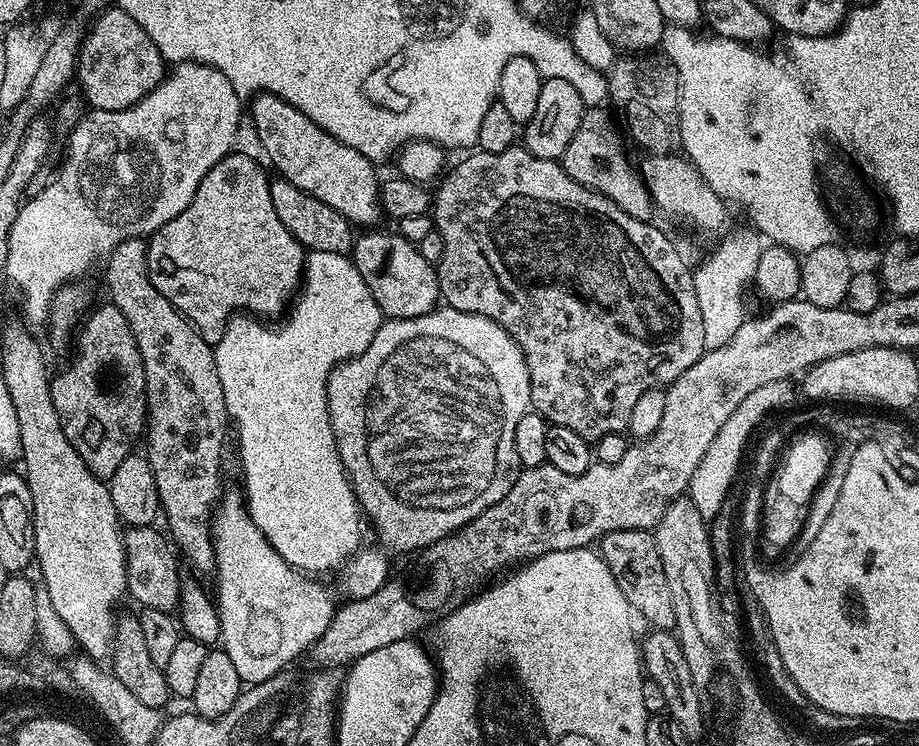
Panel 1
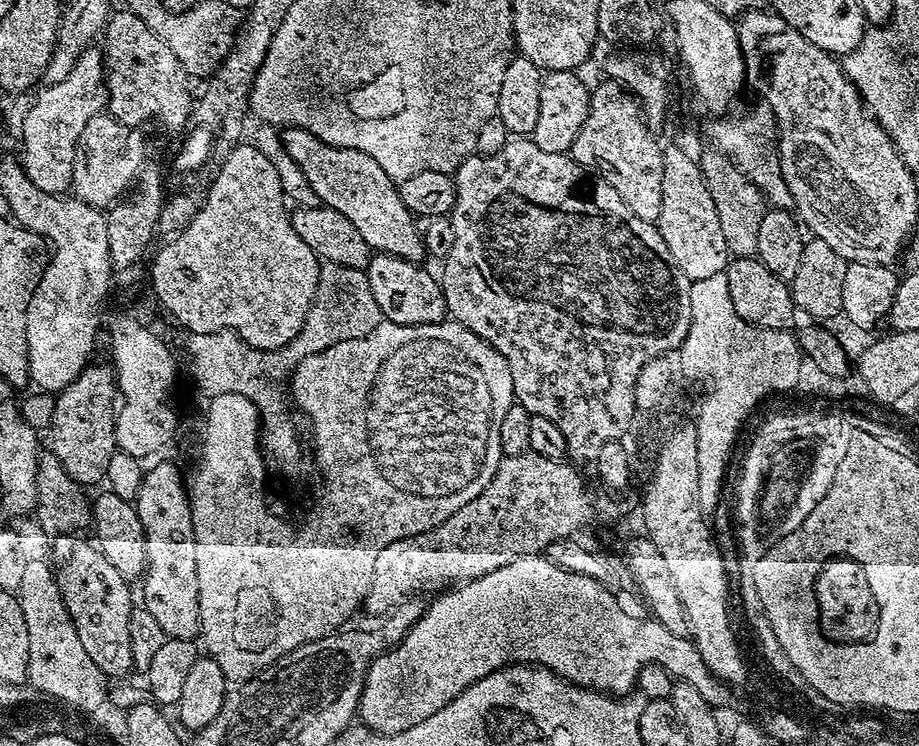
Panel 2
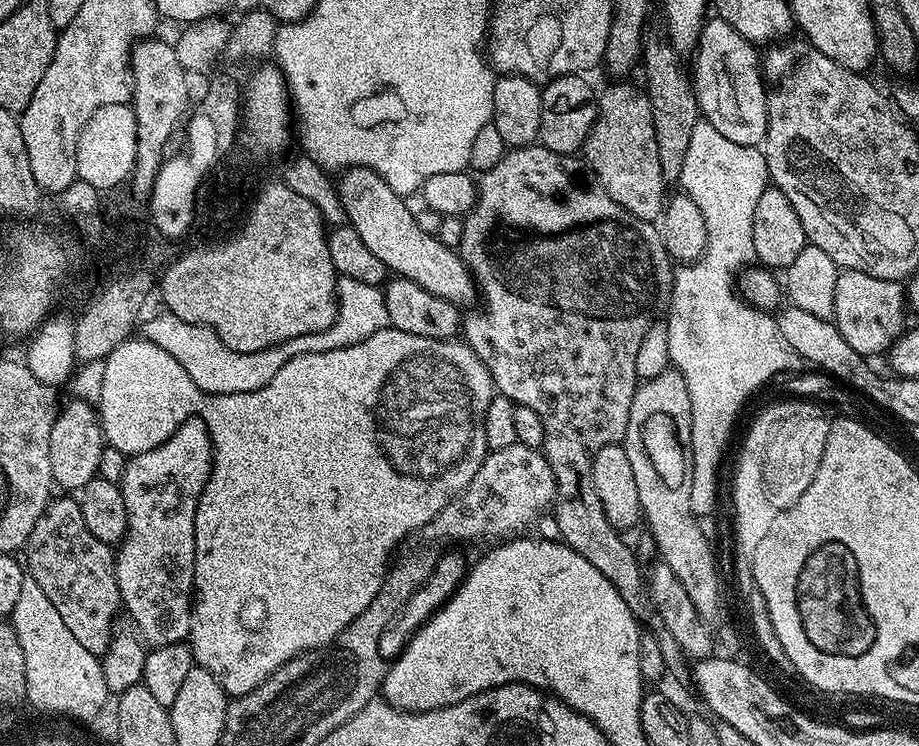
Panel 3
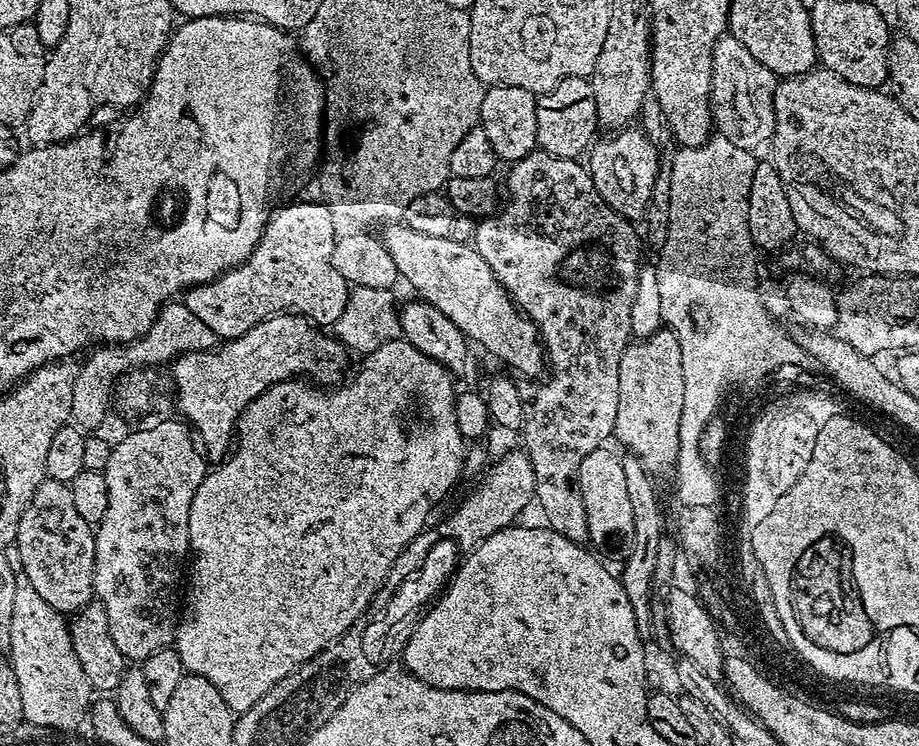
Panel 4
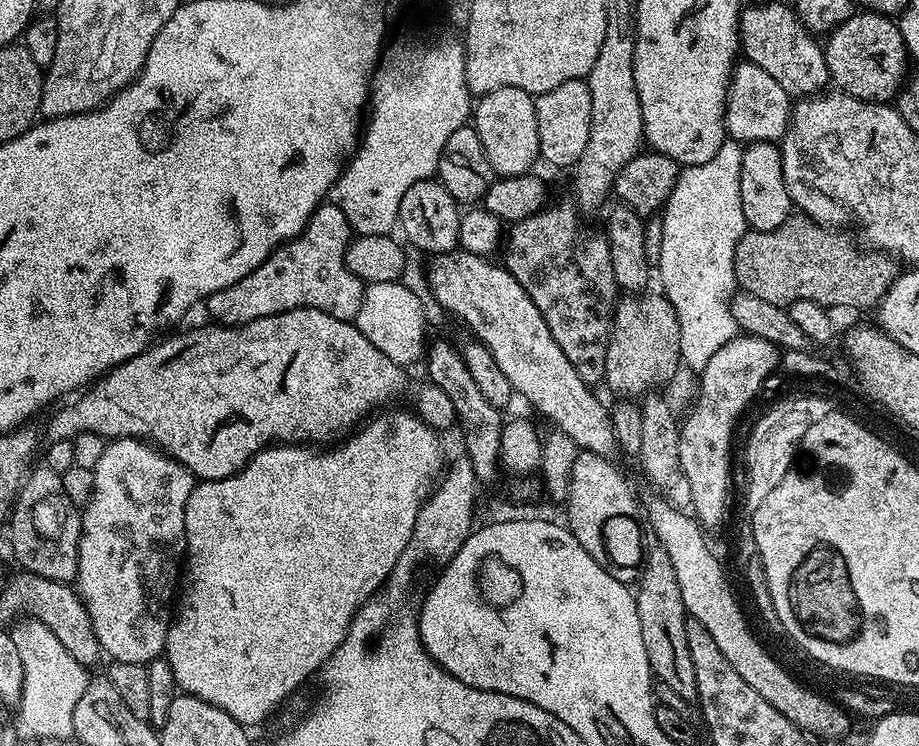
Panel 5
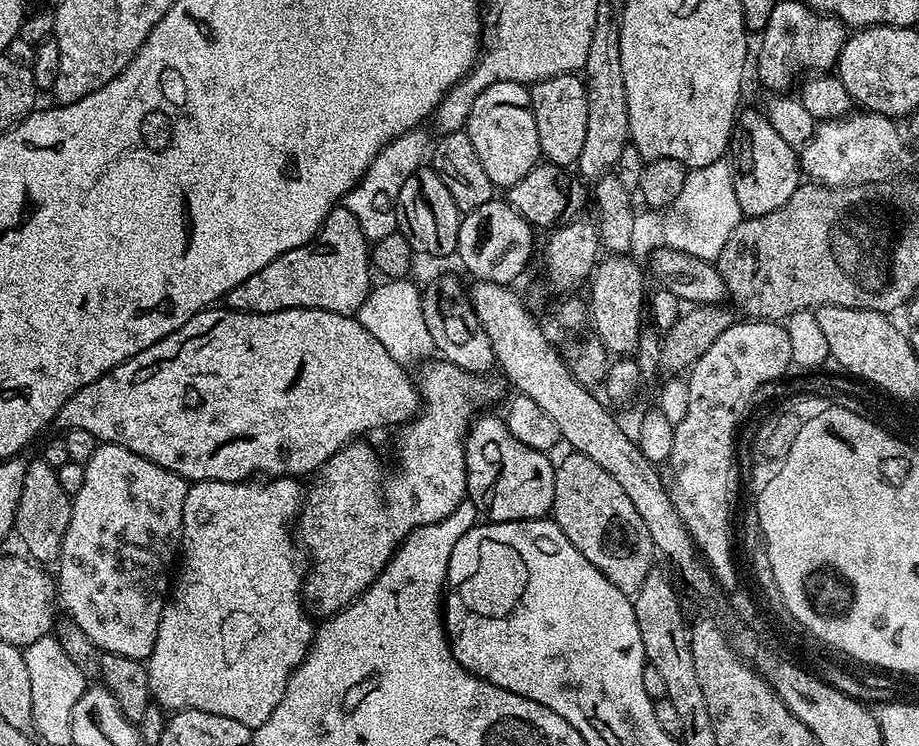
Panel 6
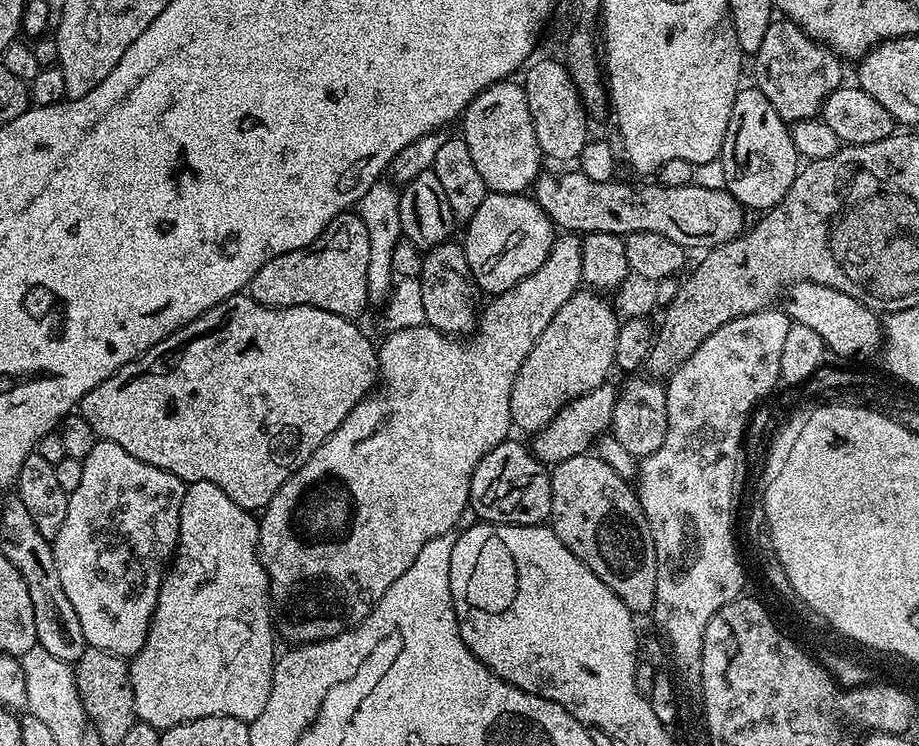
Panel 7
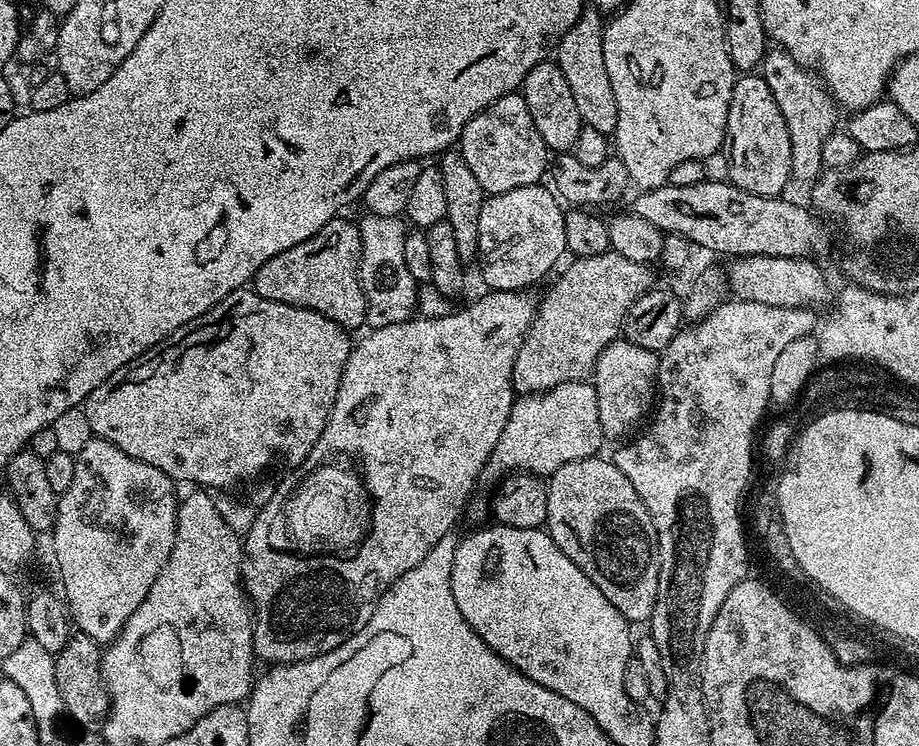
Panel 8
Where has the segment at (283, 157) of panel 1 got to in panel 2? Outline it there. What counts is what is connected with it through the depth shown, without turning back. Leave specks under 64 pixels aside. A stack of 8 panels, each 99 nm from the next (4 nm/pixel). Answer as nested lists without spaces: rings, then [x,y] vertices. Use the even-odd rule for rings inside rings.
[[[284,128],[282,134],[285,154],[296,163],[309,190],[320,199],[317,201],[350,218],[373,253],[388,252],[402,260],[415,262],[425,259],[424,238],[421,229],[418,226],[416,229],[417,217],[402,206],[399,187],[388,177],[386,170],[370,158],[370,154],[362,154],[362,150],[334,148],[301,128]]]

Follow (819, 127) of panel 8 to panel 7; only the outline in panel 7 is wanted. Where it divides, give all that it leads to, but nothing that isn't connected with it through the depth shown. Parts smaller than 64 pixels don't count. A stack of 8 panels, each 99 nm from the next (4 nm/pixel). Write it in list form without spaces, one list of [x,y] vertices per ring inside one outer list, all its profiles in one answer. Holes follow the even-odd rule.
[[[773,19],[762,38],[762,46],[754,54],[756,80],[754,86],[770,98],[774,110],[786,122],[814,120],[821,115],[826,98],[845,83],[841,57],[826,44],[811,40],[793,20]]]

